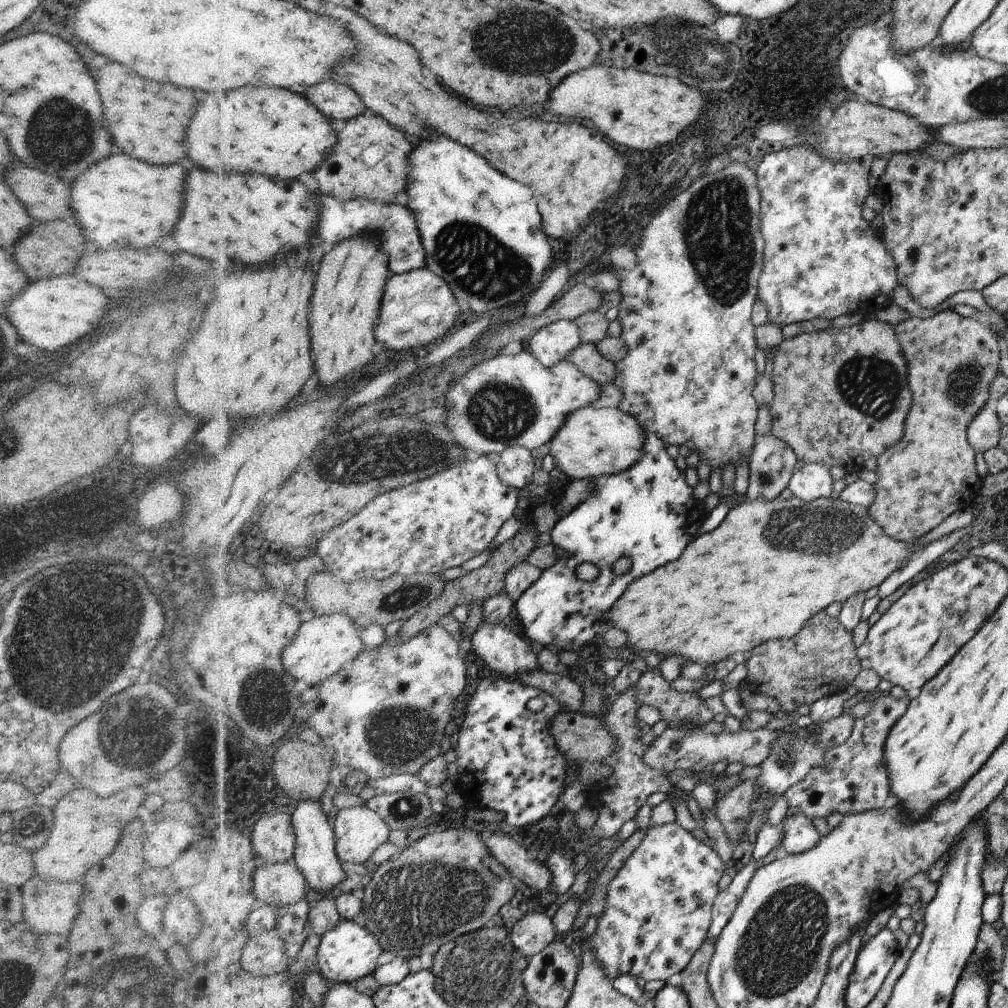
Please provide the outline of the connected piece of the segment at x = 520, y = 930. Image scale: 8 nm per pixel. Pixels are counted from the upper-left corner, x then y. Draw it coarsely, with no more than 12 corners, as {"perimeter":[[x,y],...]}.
{"perimeter":[[529,912],[512,928],[512,942],[528,958],[556,939],[545,912]]}

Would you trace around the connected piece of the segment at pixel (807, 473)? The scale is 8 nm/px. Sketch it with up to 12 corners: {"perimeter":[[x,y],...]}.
{"perimeter":[[804,463],[787,487],[806,502],[828,498],[833,482],[824,463]]}

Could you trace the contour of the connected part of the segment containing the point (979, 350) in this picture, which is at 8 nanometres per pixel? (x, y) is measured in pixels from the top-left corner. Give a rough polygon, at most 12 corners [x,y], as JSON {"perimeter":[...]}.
{"perimeter":[[956,311],[895,333],[914,404],[867,511],[915,541],[980,484],[967,430],[999,336]]}

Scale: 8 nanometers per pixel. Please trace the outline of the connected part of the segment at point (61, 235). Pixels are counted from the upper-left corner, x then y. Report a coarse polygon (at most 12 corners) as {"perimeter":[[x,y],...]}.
{"perimeter":[[81,224],[33,229],[12,252],[32,283],[75,275],[86,252]]}

